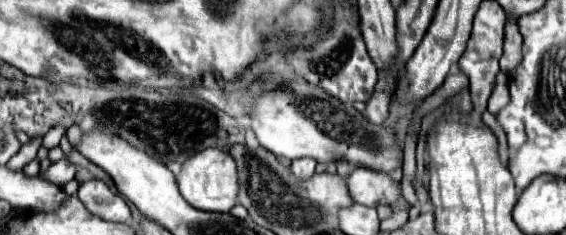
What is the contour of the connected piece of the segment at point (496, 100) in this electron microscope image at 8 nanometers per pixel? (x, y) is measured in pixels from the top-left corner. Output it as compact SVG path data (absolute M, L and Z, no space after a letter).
M500 72L496 76L496 84L494 84L494 90L492 90L492 96L488 100L488 112L496 114L500 108L504 108L508 104L510 96L508 96L508 78L504 76L504 72Z

